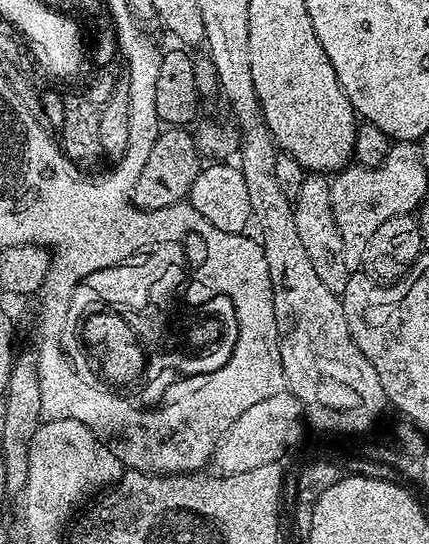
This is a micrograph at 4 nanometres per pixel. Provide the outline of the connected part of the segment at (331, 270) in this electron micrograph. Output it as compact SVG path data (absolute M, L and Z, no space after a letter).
M322 173L307 174L304 185L300 185L300 193L292 202L300 242L303 243L308 258L312 260L312 266L320 276L320 282L326 288L332 289L332 293L341 296L352 272L344 265L344 241L340 241L340 229L336 229L336 217L332 213L330 179Z

